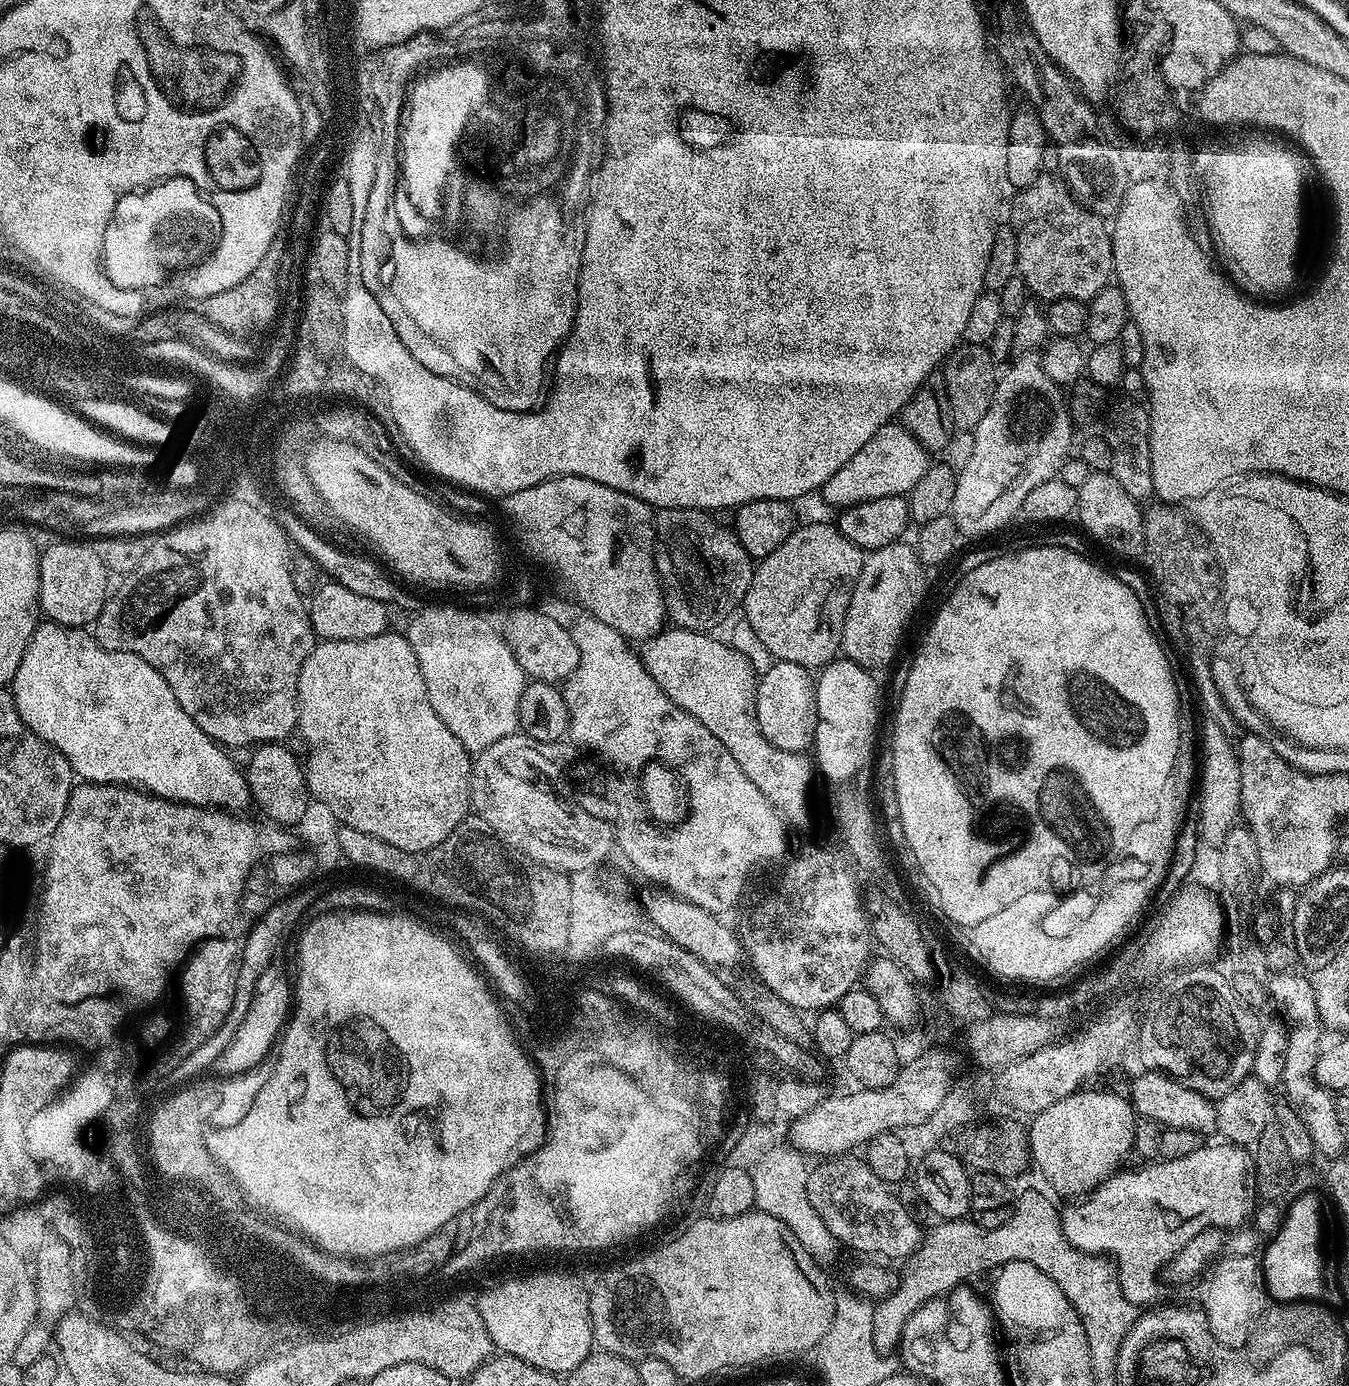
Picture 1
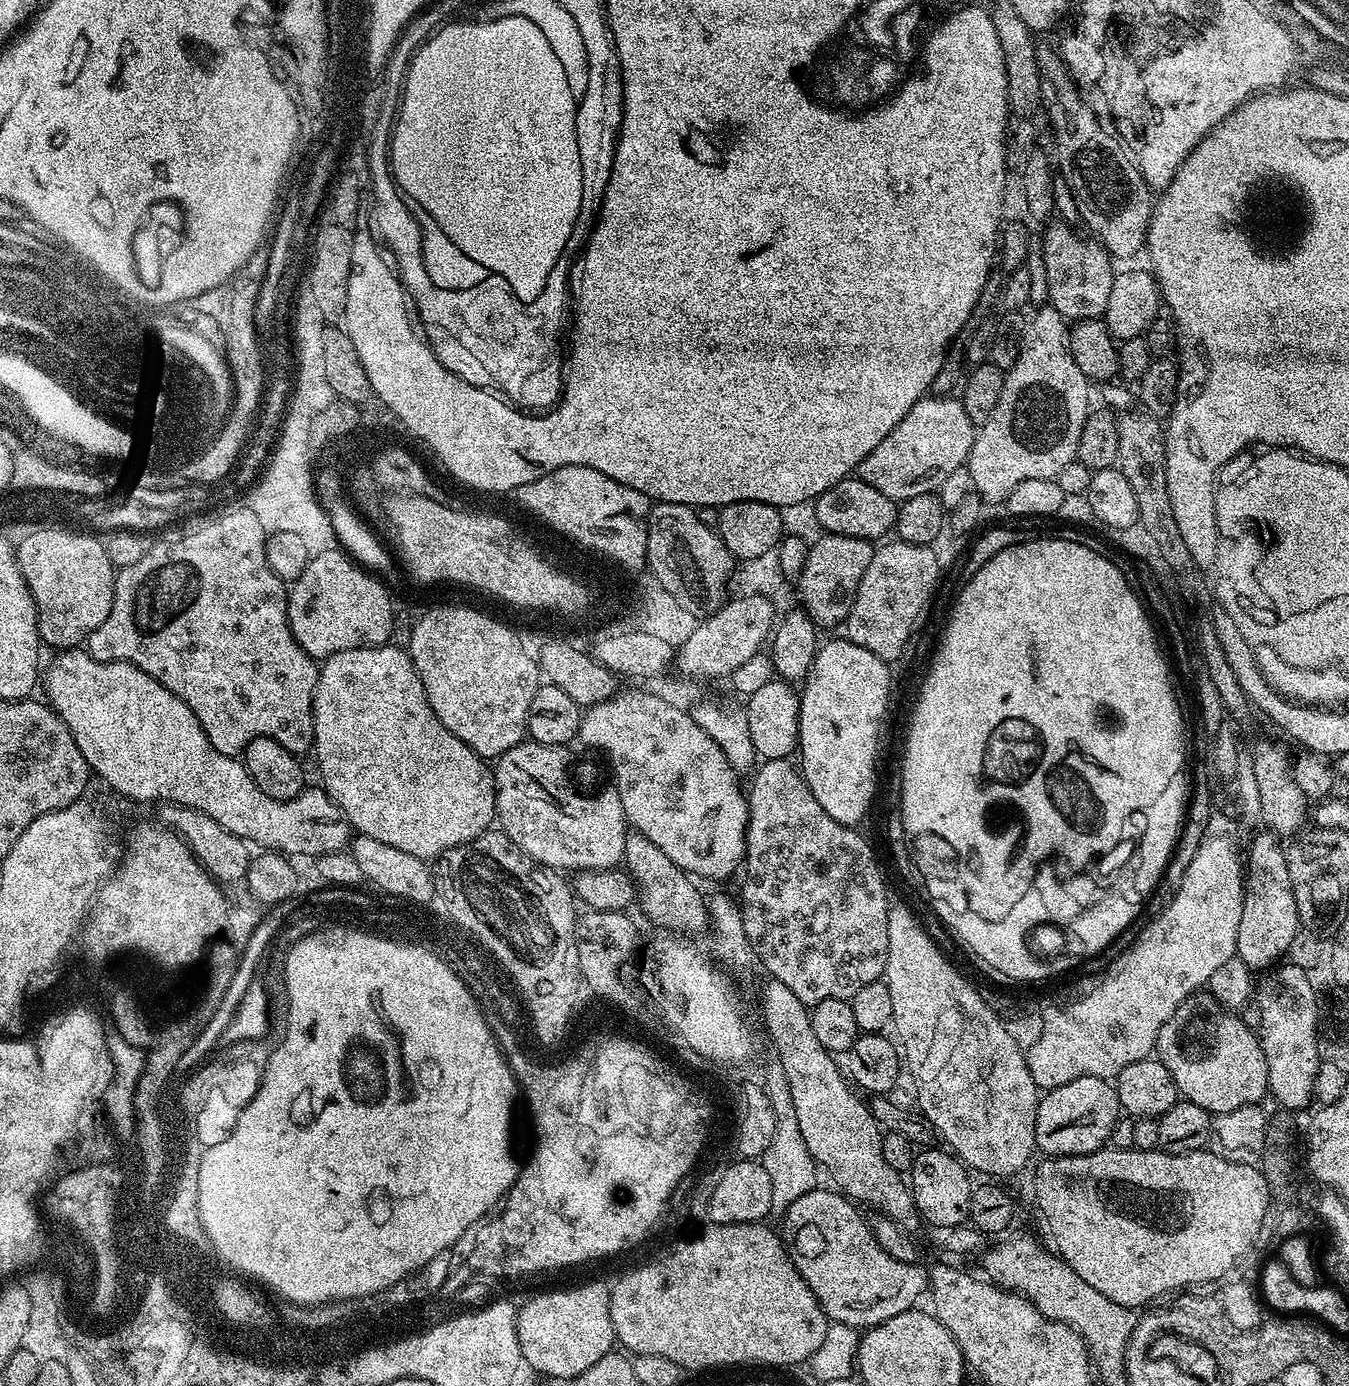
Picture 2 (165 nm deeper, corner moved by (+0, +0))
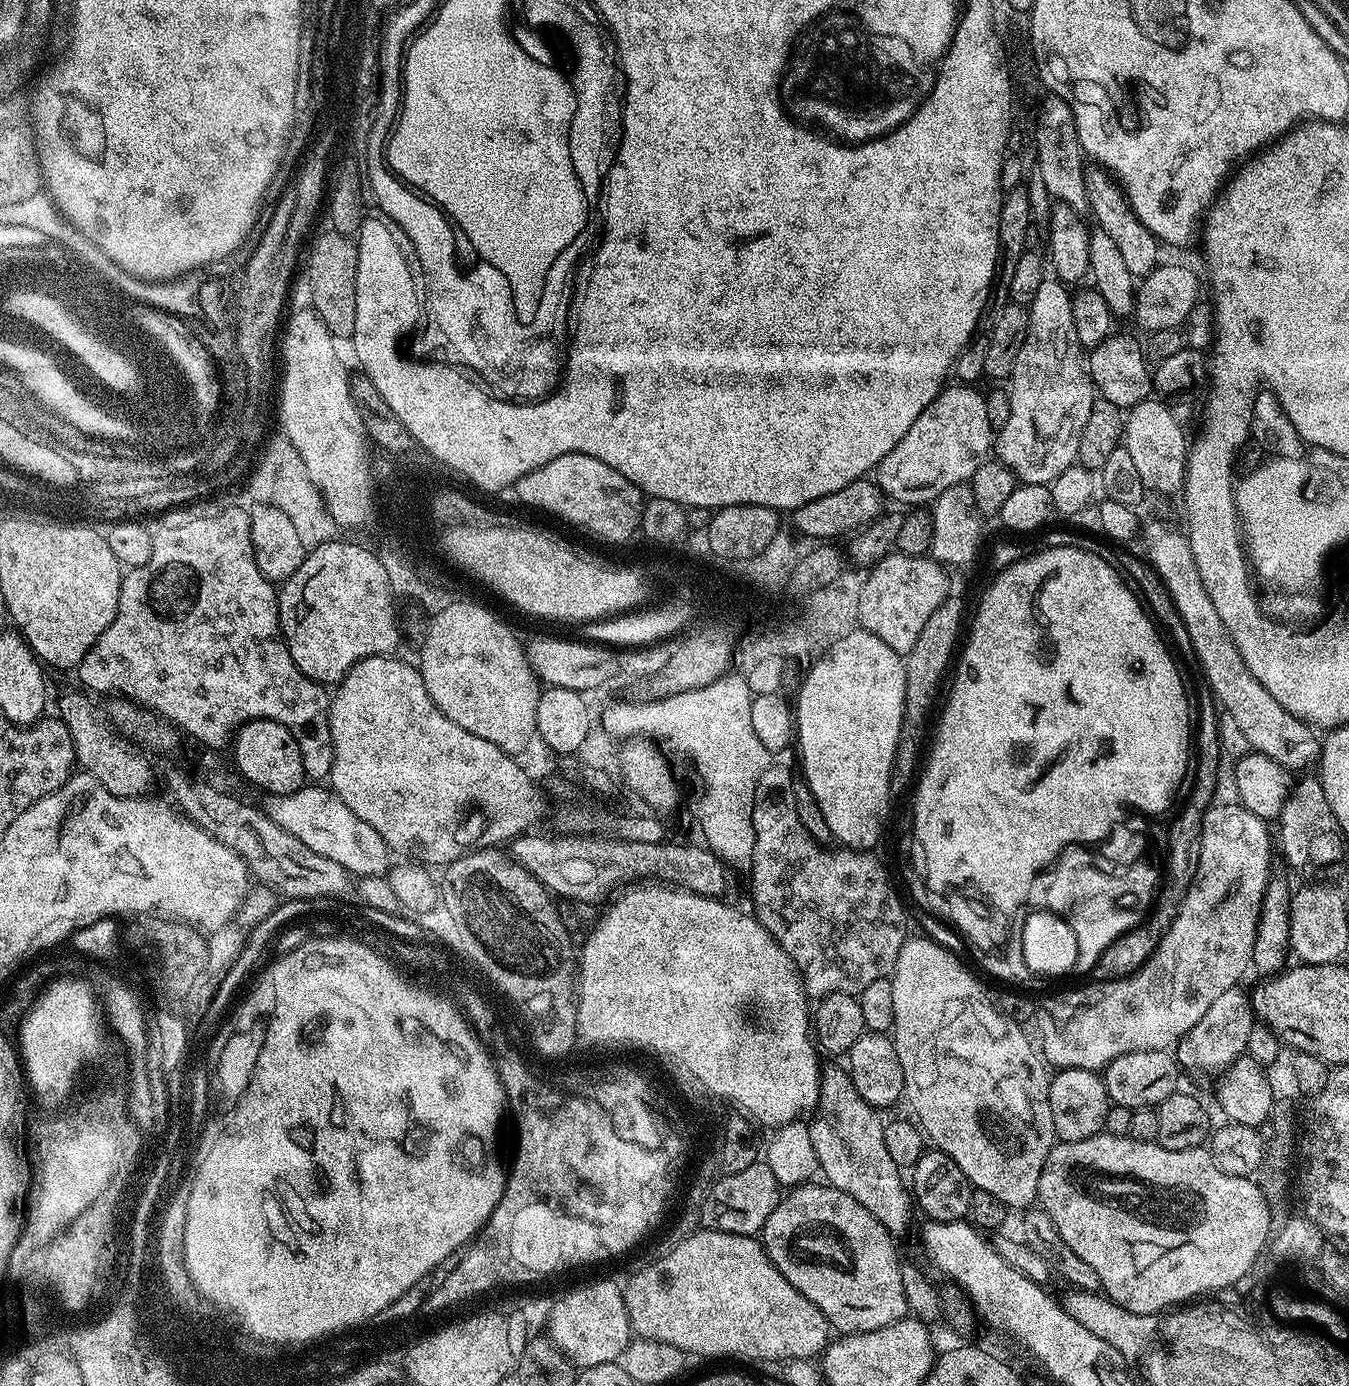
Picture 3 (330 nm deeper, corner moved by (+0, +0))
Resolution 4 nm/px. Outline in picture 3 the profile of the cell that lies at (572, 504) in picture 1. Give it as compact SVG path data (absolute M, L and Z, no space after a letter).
M578 452L562 454L546 462L543 471L533 473L520 484L520 494L532 504L552 508L552 511L577 523L588 524L593 531L612 539L628 536L636 520L643 518L646 503L644 493L635 488L627 476L618 474L618 470L590 454Z

